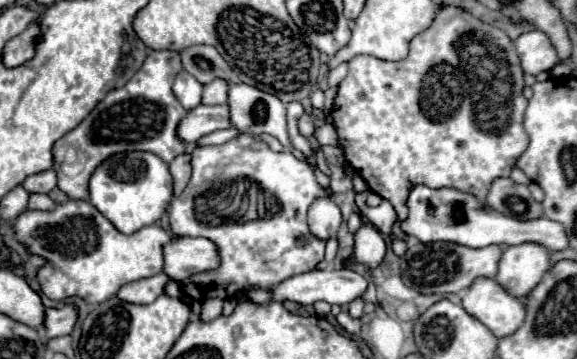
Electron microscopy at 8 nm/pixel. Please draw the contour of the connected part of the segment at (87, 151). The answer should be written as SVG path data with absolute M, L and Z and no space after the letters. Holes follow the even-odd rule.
M150 51L144 65L124 87L112 89L78 127L56 141L52 149L52 169L58 175L60 191L64 191L68 199L88 199L88 179L110 155L124 151L150 151L162 161L172 163L174 157L184 153L186 143L178 137L176 129L188 111L180 105L172 91L174 77L180 71L182 63L176 51ZM76 153L80 155L78 159Z

